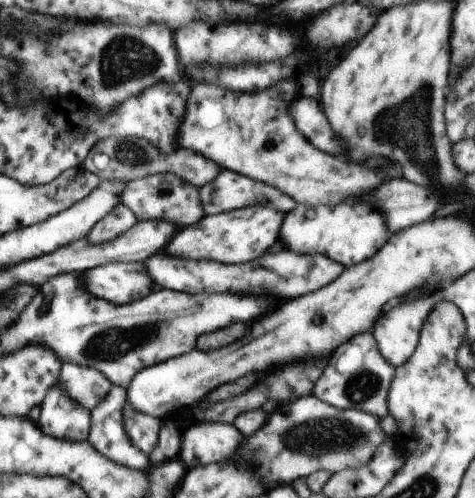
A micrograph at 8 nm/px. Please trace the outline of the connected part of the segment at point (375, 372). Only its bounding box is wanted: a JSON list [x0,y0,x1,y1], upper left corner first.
[312,331,395,419]

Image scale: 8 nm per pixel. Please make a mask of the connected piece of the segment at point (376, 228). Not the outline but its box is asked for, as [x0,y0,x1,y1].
[278,200,390,266]

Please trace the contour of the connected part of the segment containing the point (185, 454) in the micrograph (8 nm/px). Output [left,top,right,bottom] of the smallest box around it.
[180,421,242,470]

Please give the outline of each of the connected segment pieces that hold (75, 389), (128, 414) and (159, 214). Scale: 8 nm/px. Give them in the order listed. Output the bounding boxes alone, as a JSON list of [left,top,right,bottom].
[[58,363,113,411],[124,398,163,455],[121,173,205,229]]

